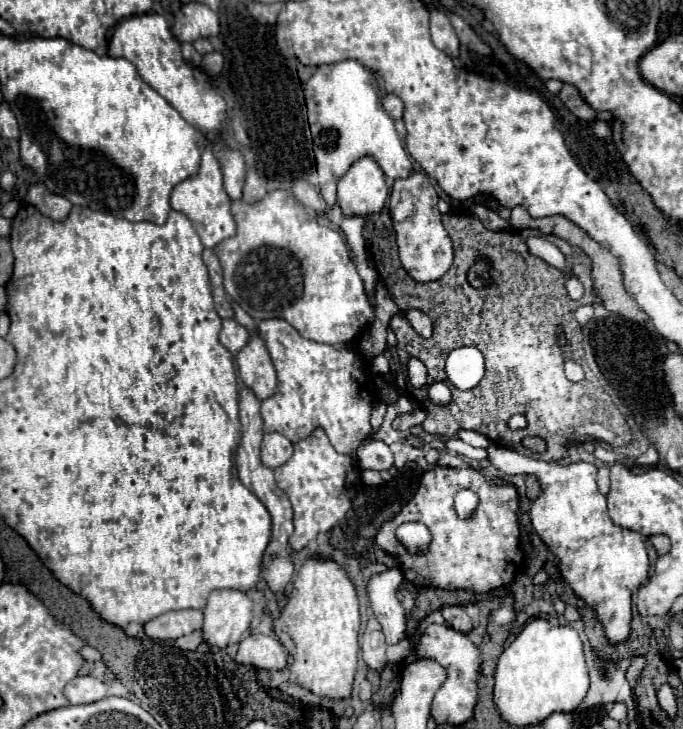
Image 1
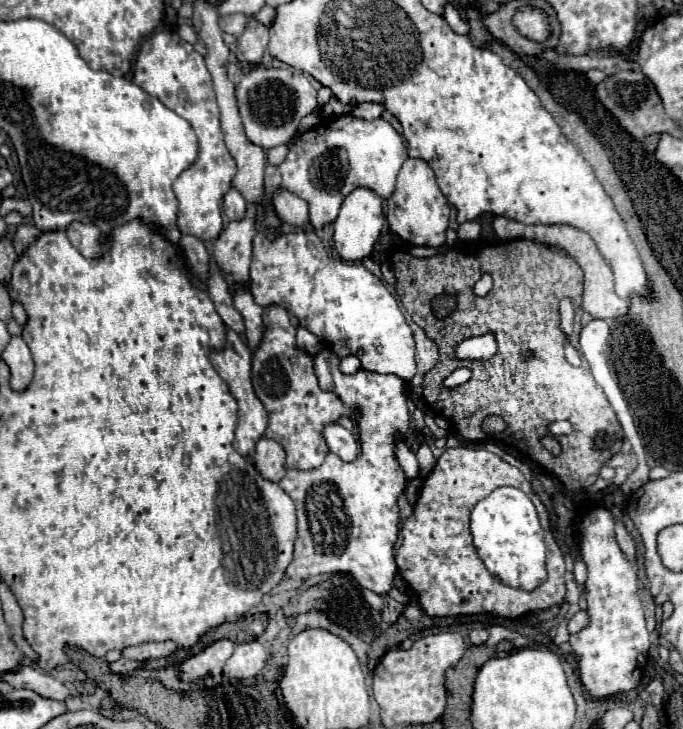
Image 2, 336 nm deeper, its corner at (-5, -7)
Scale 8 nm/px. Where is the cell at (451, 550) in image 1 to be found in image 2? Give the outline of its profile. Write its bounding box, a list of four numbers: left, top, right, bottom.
[395,445,565,618]

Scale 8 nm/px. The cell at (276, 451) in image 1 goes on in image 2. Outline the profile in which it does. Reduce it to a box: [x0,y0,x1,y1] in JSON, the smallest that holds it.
[253,438,287,482]

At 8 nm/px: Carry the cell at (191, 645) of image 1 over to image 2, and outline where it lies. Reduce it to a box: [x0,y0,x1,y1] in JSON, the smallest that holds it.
[109,658,141,674]

